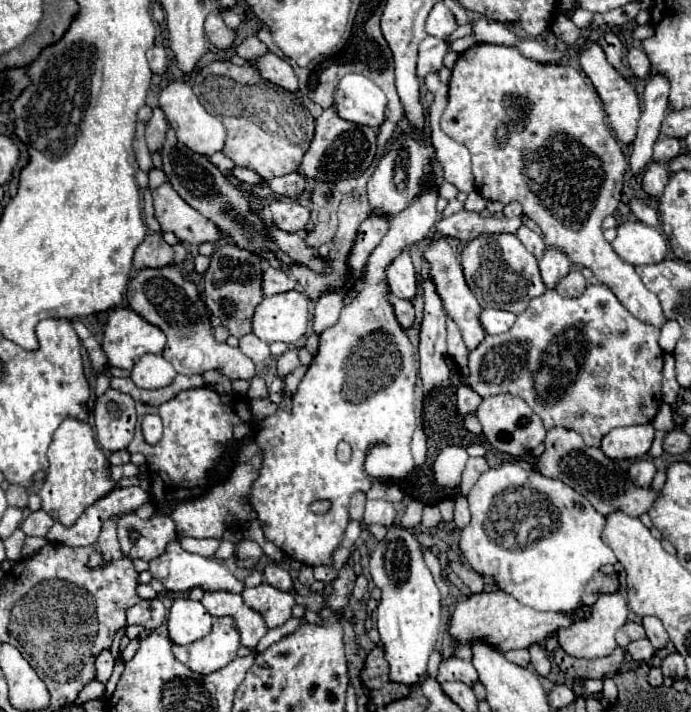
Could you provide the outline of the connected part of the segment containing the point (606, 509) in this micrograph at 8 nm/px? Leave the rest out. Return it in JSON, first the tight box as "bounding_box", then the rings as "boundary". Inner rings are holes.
{"bounding_box":[537,428,661,518],"boundary":[[[551,428],[547,430],[545,438],[545,452],[537,458],[537,468],[541,474],[549,478],[557,478],[569,484],[573,490],[581,492],[597,512],[609,516],[611,512],[625,512],[631,518],[639,518],[641,514],[649,512],[649,508],[659,500],[661,490],[653,490],[651,486],[641,488],[629,480],[629,474],[619,466],[619,462],[607,458],[601,448],[585,446],[583,438],[567,428]]]}

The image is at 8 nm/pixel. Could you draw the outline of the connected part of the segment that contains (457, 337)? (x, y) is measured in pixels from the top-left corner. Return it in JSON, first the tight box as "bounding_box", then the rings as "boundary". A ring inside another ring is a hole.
{"bounding_box":[447,318,469,368],"boundary":[[[447,318],[447,350],[449,350],[449,356],[455,358],[459,368],[467,366],[467,354],[469,352],[463,344],[463,336],[459,332],[459,326],[451,318]]]}

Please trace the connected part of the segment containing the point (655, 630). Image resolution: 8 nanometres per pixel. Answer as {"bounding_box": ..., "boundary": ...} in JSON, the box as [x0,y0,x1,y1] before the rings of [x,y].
{"bounding_box":[643,616,669,650],"boundary":[[[643,616],[643,628],[647,632],[647,638],[649,642],[659,650],[665,646],[665,642],[669,640],[665,628],[663,628],[663,622],[657,618],[657,616]]]}

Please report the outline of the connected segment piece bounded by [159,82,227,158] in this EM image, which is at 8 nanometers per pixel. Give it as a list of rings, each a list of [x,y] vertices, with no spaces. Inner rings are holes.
[[[171,82],[167,88],[163,88],[161,96],[159,96],[159,106],[165,112],[167,122],[171,124],[171,128],[177,132],[177,138],[181,144],[185,144],[187,148],[191,148],[193,152],[201,154],[201,156],[213,156],[215,152],[223,150],[225,146],[225,126],[221,124],[221,120],[217,120],[215,116],[211,116],[197,100],[197,96],[193,94],[191,86],[185,82]]]

